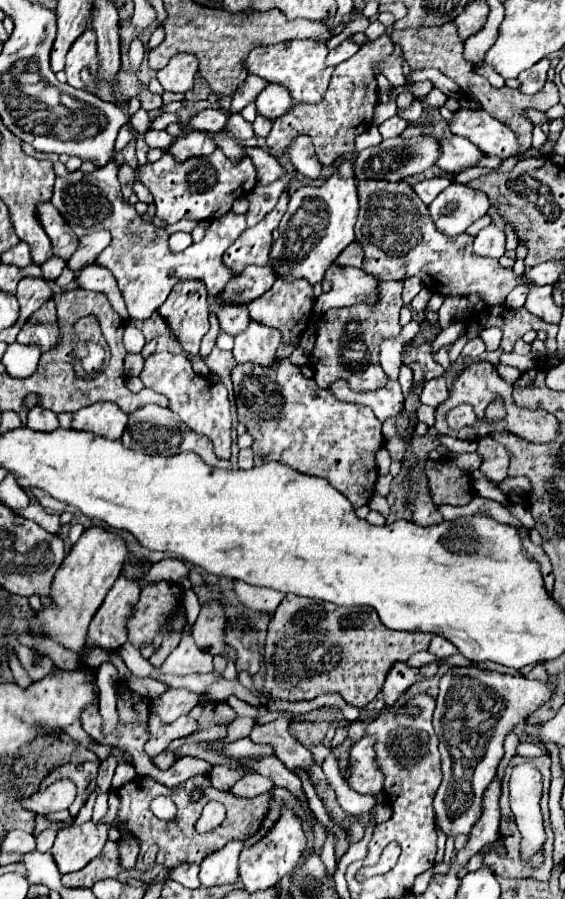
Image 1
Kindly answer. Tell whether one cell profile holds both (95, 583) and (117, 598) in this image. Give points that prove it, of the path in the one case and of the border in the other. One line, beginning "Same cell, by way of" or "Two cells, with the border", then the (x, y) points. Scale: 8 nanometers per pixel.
Two cells, with the border (86, 644), (87, 632), (93, 616), (95, 616), (108, 591), (111, 590), (113, 584), (122, 573)

